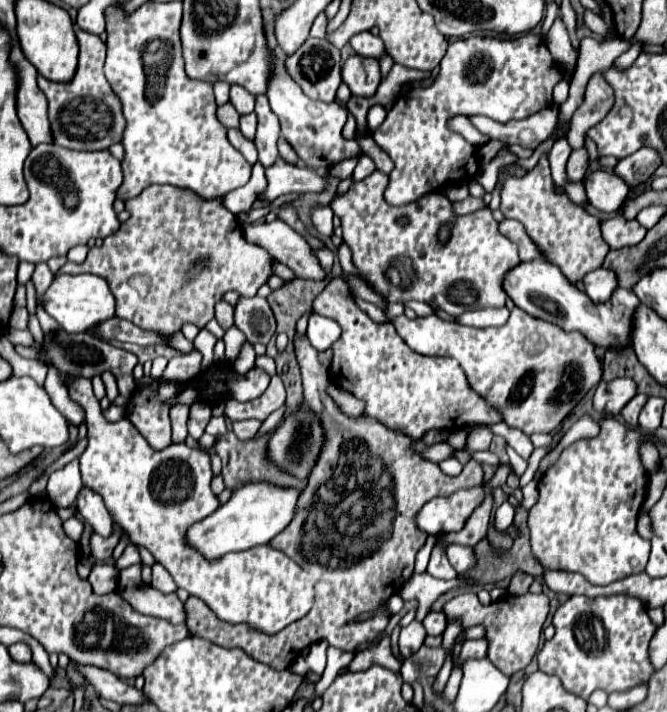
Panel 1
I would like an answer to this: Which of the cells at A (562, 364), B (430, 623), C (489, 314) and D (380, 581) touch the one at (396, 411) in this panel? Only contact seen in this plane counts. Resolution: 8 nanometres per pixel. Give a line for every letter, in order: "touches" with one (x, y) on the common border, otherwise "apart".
A: touches (449, 357)
B: apart
C: apart
D: touches (401, 430)

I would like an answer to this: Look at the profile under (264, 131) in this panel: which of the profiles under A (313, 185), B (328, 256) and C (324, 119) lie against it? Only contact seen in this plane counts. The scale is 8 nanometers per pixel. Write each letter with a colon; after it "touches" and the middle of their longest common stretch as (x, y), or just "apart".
A: touches (273, 162)
B: apart
C: touches (274, 113)

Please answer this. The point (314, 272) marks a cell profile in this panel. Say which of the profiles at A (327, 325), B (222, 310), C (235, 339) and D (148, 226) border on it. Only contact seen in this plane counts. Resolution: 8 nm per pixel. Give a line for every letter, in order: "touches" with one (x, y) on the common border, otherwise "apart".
A: apart
B: apart
C: apart
D: touches (255, 243)

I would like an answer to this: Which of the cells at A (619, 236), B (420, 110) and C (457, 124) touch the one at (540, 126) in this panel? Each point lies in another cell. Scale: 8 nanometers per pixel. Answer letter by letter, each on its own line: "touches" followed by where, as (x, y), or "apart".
A: apart
B: touches (512, 119)
C: touches (477, 129)

